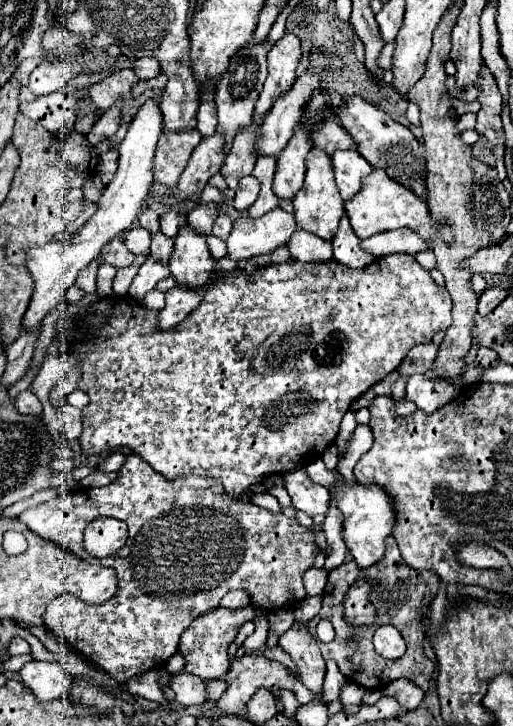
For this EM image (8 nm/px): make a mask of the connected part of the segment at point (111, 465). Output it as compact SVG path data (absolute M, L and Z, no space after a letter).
M114 453L111 456L105 458L96 467L96 471L101 472L113 472L119 470L125 461L125 456L121 453Z

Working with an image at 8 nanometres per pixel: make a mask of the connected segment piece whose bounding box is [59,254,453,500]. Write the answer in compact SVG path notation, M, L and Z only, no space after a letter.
M387 254L377 258L373 264L353 270L345 264L339 264L337 260L327 262L301 262L301 260L287 260L281 264L267 264L257 268L253 274L247 274L245 270L225 274L223 280L215 280L205 288L205 296L197 310L193 310L179 326L159 332L155 328L155 316L157 310L145 310L139 302L129 300L129 296L111 296L111 300L99 300L93 304L87 312L77 310L75 304L71 304L69 312L59 320L59 332L63 334L67 328L71 328L81 316L81 324L87 326L89 344L83 348L81 344L73 348L73 354L81 360L81 382L79 390L87 392L91 402L83 408L83 432L79 436L79 444L83 448L83 454L87 456L101 456L107 454L113 448L127 446L135 454L139 454L147 464L151 464L157 472L161 472L167 478L179 478L187 474L197 474L203 478L215 478L223 484L225 494L229 498L241 498L251 486L261 484L261 480L267 474L285 474L287 470L305 468L307 464L319 460L323 452L335 442L339 434L339 424L343 414L351 408L351 404L373 384L383 380L389 372L393 372L401 360L407 356L407 352L417 344L427 344L431 338L447 330L451 326L451 298L449 292L433 282L427 270L421 268L421 264L413 256L403 254Z

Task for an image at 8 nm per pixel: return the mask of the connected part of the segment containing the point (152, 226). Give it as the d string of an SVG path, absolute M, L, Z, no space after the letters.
M143 210L141 212L141 216L139 216L139 222L141 222L141 226L145 228L145 230L149 230L151 234L157 234L157 232L161 232L161 228L159 228L159 214L155 212L155 210Z

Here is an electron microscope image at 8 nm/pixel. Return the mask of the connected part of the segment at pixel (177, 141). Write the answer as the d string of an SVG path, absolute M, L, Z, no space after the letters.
M163 132L159 140L159 148L155 150L155 182L167 184L173 188L175 180L179 180L179 172L183 172L183 164L187 164L187 156L191 156L193 148L201 142L199 132L181 132L167 134Z

